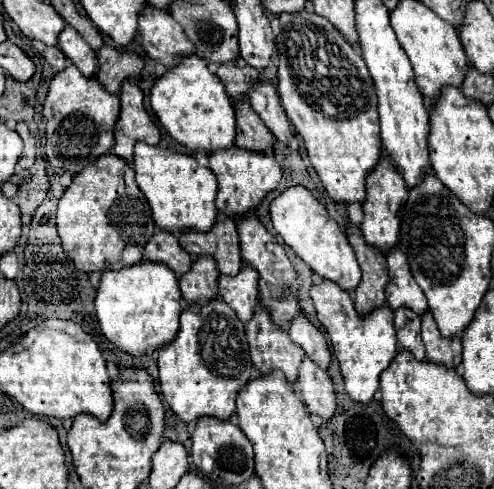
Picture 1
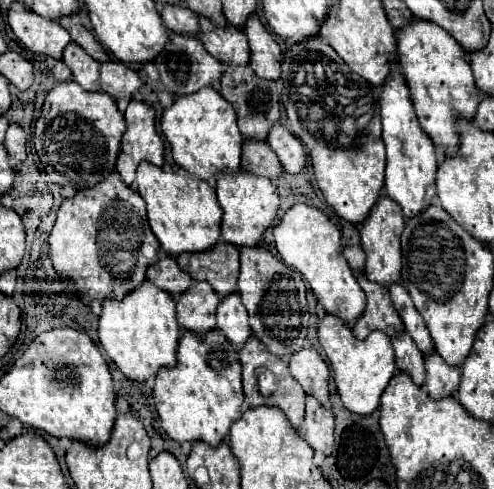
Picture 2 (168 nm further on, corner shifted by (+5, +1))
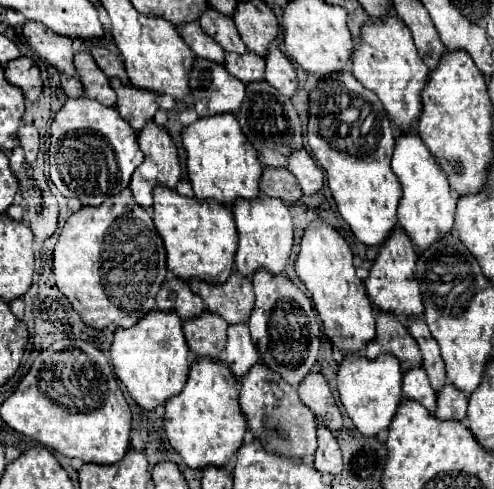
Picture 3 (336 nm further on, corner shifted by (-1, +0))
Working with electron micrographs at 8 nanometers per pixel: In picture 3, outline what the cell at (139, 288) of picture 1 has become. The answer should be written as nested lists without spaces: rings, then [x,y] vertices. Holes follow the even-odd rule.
[[[150,310],[134,326],[118,328],[114,332],[110,356],[116,376],[128,388],[134,402],[146,410],[154,410],[184,388],[192,360],[182,334],[182,320],[172,310]]]

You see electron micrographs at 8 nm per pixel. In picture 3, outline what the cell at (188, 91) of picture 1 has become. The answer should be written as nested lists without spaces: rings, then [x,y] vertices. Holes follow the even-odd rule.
[[[218,114],[198,118],[182,130],[182,144],[186,148],[186,168],[188,178],[194,188],[194,196],[214,198],[222,204],[232,204],[236,198],[254,198],[260,194],[258,180],[262,164],[256,156],[256,150],[242,134],[240,124],[234,114]]]

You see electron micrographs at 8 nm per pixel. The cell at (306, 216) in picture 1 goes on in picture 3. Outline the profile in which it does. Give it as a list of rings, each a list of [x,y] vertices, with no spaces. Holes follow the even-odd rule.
[[[312,220],[302,234],[300,252],[296,256],[294,268],[312,296],[314,308],[322,318],[328,340],[336,344],[344,354],[360,352],[364,344],[370,342],[376,334],[374,310],[366,294],[364,282],[356,276],[348,242],[336,232],[334,226],[322,220]]]

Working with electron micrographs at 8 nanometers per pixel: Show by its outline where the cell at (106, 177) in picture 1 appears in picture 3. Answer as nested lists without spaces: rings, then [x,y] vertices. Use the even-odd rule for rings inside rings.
[[[128,188],[118,196],[110,196],[110,202],[104,202],[102,206],[84,206],[74,212],[66,220],[54,248],[56,286],[70,300],[82,320],[98,330],[106,328],[108,324],[114,324],[116,328],[130,328],[136,324],[136,320],[140,320],[140,316],[154,310],[154,298],[160,284],[166,280],[166,274],[168,268],[164,242],[154,228],[150,212],[134,204],[132,192]]]

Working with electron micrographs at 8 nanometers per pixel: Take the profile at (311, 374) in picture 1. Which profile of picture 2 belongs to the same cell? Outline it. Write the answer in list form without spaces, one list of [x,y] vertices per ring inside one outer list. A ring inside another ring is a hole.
[[[314,397],[306,399],[306,419],[302,427],[302,437],[306,443],[324,455],[334,451],[334,415],[328,407],[320,407]]]

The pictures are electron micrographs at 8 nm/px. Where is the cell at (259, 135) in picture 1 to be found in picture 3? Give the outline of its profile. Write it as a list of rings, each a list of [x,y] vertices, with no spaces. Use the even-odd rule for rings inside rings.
[[[264,166],[262,170],[260,194],[280,198],[286,204],[292,204],[302,196],[300,186],[296,184],[296,178],[286,168],[270,168],[270,166]]]

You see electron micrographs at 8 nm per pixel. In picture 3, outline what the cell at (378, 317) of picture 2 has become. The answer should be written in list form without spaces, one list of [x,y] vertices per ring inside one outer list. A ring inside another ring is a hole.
[[[374,308],[374,312],[376,312],[376,338],[366,344],[364,348],[366,352],[362,354],[366,358],[376,358],[384,352],[390,352],[402,362],[404,370],[422,364],[418,344],[410,336],[406,326],[398,320],[398,316],[380,308]]]

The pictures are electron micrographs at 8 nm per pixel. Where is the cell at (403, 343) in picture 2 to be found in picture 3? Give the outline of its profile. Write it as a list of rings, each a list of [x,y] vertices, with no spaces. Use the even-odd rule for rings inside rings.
[[[414,366],[414,368],[408,368],[404,372],[402,392],[410,400],[416,400],[416,402],[424,404],[434,414],[434,408],[436,408],[436,392],[432,390],[432,384],[428,380],[428,374],[424,372],[422,366]]]

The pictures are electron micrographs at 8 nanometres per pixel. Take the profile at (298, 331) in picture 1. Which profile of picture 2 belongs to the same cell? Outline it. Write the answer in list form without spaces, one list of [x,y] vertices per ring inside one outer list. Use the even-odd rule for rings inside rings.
[[[300,349],[290,357],[290,373],[292,377],[302,385],[302,389],[316,397],[322,405],[328,405],[328,365],[322,361],[318,351],[310,349]]]

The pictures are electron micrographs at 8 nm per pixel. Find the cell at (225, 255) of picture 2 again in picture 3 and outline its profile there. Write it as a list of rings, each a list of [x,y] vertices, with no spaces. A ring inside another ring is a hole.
[[[232,270],[230,278],[222,284],[210,284],[198,278],[192,278],[188,284],[192,292],[202,296],[206,308],[220,314],[228,324],[248,320],[248,312],[254,304],[254,290],[250,278]]]

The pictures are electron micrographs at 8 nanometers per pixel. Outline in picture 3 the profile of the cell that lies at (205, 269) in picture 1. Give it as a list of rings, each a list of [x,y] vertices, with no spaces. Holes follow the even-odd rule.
[[[204,310],[200,316],[192,316],[184,322],[184,336],[196,356],[220,358],[226,346],[226,328],[228,322],[224,318]]]

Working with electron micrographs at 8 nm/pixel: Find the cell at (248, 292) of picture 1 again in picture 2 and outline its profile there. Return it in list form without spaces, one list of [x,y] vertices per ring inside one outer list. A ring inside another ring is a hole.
[[[228,295],[218,305],[216,313],[216,329],[226,335],[236,351],[242,349],[246,339],[250,337],[250,327],[246,319],[246,307],[240,301],[240,295]]]

